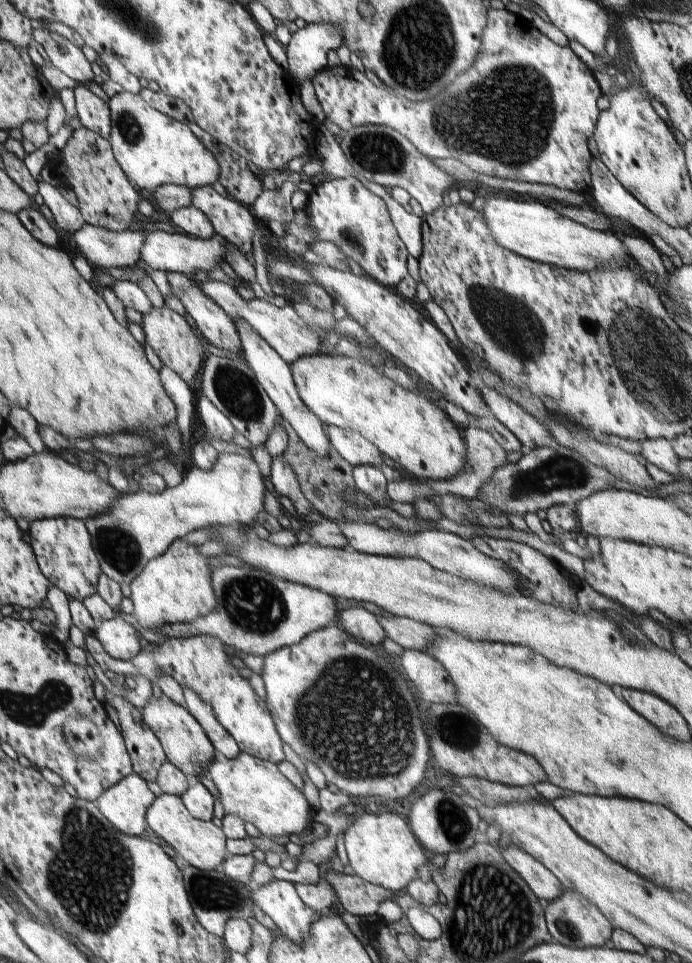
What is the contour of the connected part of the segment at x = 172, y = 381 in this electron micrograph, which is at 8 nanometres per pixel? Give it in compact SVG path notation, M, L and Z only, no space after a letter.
M161 368L157 372L157 378L159 378L159 384L161 384L163 392L171 400L171 404L175 404L177 428L181 430L181 434L189 434L191 426L195 424L195 418L191 418L193 416L193 398L191 398L193 392L189 392L191 388L185 386L179 380L179 376L173 374L169 368Z

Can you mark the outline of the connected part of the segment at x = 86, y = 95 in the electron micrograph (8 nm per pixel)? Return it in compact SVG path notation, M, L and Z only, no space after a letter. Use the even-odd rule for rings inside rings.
M87 84L73 88L75 96L75 116L81 122L81 126L101 134L107 140L109 132L109 106L101 98L93 96L87 88Z

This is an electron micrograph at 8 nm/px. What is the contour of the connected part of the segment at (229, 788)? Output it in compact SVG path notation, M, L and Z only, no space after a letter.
M213 752L213 758L205 766L205 776L217 790L217 798L213 800L221 806L223 814L237 816L243 824L253 824L259 830L263 844L267 842L267 836L281 836L285 842L291 834L301 834L317 814L317 810L307 804L303 792L293 788L273 762L255 758L251 754L237 752L235 758L227 760Z

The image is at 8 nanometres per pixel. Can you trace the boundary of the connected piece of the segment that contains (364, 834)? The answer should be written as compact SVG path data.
M383 808L379 814L367 812L353 818L353 822L343 832L343 848L353 876L373 886L381 886L395 896L399 896L409 886L409 880L417 878L415 870L425 860L419 846L421 840L415 840L415 834L409 832L405 820L389 808Z

